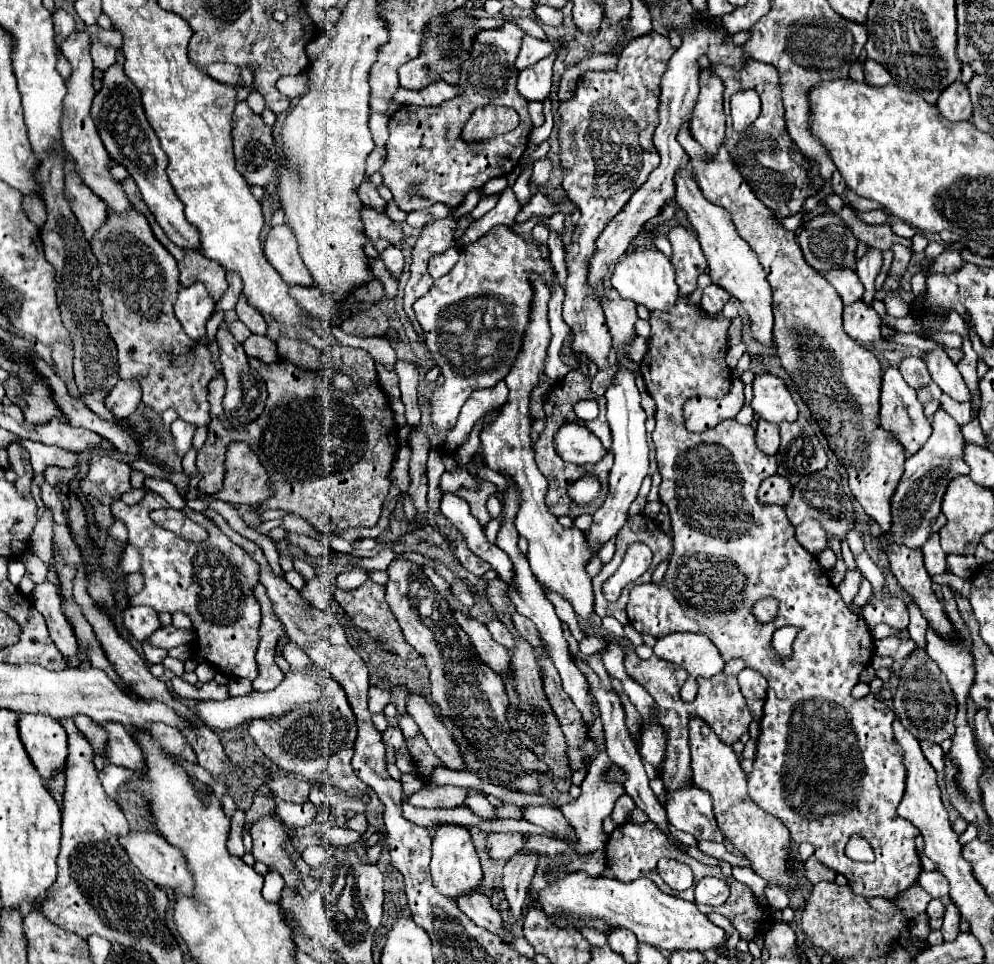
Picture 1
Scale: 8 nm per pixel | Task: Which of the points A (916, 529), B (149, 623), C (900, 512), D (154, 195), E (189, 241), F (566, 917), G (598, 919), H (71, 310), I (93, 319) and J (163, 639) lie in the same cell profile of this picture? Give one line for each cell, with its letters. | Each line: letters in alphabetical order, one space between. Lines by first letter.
A C
B
D E
F G
H I
J

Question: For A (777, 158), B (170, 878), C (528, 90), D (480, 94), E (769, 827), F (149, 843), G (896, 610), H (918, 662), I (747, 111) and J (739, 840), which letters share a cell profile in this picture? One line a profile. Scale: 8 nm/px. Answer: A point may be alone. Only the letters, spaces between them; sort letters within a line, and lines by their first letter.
A
B F
C
D
E J
G
H
I

